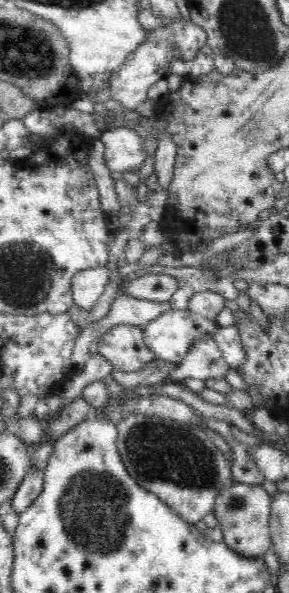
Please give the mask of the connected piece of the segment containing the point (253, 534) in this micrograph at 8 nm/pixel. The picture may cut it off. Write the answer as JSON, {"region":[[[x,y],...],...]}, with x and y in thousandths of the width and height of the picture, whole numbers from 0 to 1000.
{"region":[[[813,813],[772,821],[744,841],[737,865],[758,879],[772,914],[841,941],[917,938],[917,931],[938,924],[938,836],[907,820]]]}

